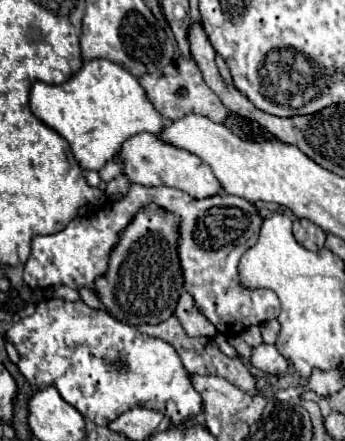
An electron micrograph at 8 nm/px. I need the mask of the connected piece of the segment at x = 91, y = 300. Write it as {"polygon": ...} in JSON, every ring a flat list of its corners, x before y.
{"polygon":[[80,289,80,297,82,297,82,301,84,301,88,307,92,307,92,309,100,309,100,311,108,311,108,309,104,307,104,303,98,299,98,295,92,293,90,289]]}

